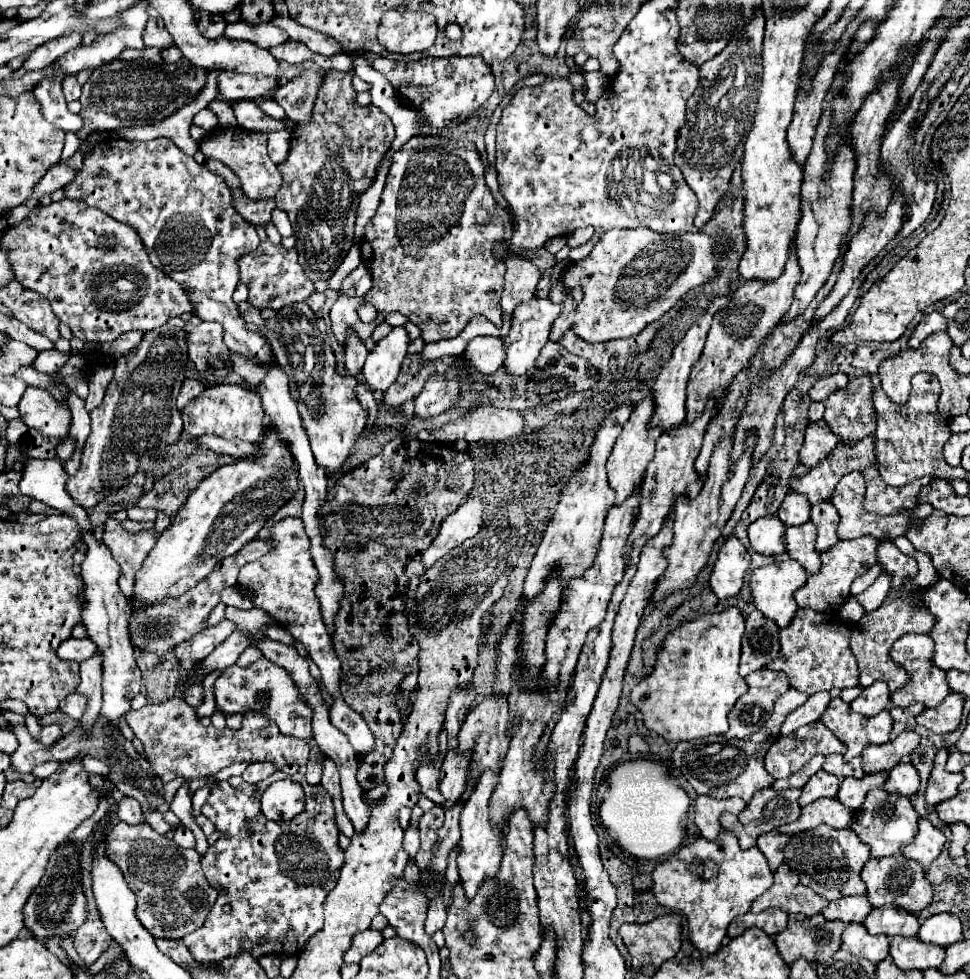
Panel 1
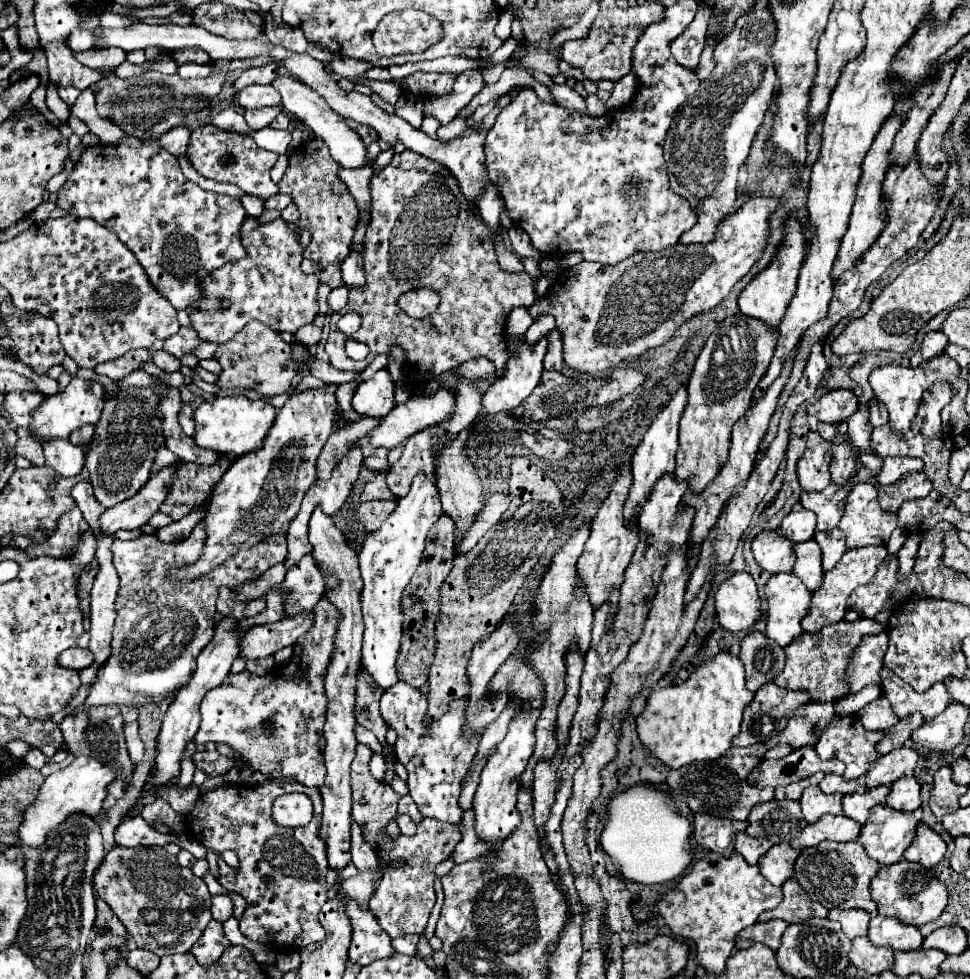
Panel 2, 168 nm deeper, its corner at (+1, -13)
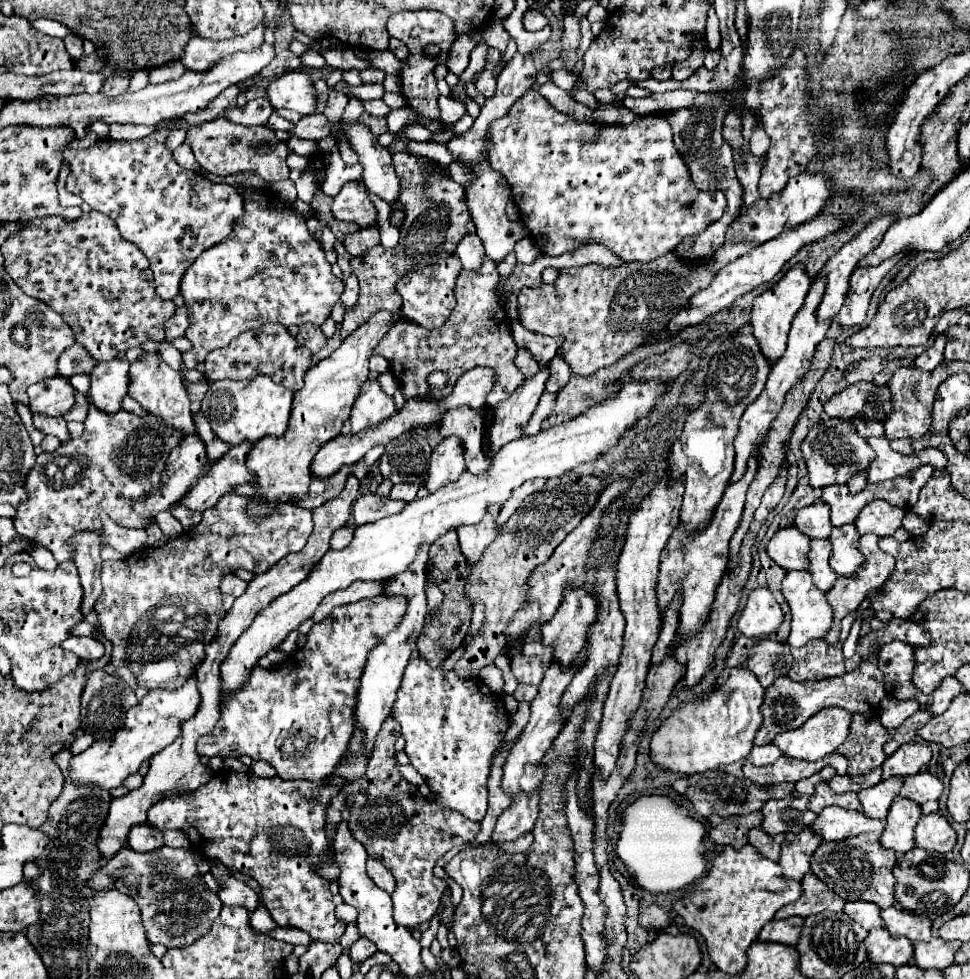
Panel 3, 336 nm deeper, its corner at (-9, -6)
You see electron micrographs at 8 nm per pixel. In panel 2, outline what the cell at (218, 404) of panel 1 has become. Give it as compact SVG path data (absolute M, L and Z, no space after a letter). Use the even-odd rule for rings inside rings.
M243 394L235 396L217 396L213 400L205 400L195 410L195 422L197 422L197 434L195 442L201 448L209 448L219 454L233 454L241 456L253 450L259 450L263 446L263 440L269 432L269 428L275 422L277 410L265 402L265 400L249 400Z

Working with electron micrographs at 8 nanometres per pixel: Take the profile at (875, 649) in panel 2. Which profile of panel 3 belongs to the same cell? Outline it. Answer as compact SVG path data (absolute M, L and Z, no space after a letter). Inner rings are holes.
M871 645L871 655L861 661L859 667L855 667L851 673L825 679L825 681L813 681L813 683L797 683L789 677L777 677L777 681L765 689L765 703L761 705L763 725L759 727L755 735L755 745L769 745L777 733L791 731L801 727L811 715L821 711L823 707L845 707L851 713L867 713L871 709L877 709L881 701L881 671L877 667L877 655L879 645Z

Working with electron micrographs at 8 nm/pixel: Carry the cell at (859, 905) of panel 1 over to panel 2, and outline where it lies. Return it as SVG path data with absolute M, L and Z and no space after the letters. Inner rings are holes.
M831 910L829 918L841 924L841 930L845 932L847 938L857 938L857 936L867 936L867 926L869 926L869 914L863 910Z

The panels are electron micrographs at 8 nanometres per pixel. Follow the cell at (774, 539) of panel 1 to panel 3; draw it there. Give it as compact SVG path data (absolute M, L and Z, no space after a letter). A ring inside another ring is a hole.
M795 525L779 529L767 543L767 555L783 569L807 569L809 537Z

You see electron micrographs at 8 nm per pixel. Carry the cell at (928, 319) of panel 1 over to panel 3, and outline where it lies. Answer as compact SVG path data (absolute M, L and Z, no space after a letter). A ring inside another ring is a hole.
M937 335L933 345L915 359L915 367L921 369L921 371L933 371L937 365L941 365L945 343L947 343L947 337L945 335Z

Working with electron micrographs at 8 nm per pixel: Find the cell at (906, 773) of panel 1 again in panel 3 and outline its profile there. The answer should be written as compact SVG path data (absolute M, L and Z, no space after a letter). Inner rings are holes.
M923 771L923 773L905 777L905 783L899 795L913 799L917 803L925 803L925 801L937 801L941 797L941 791L943 791L943 783L937 777L933 777L931 773Z

